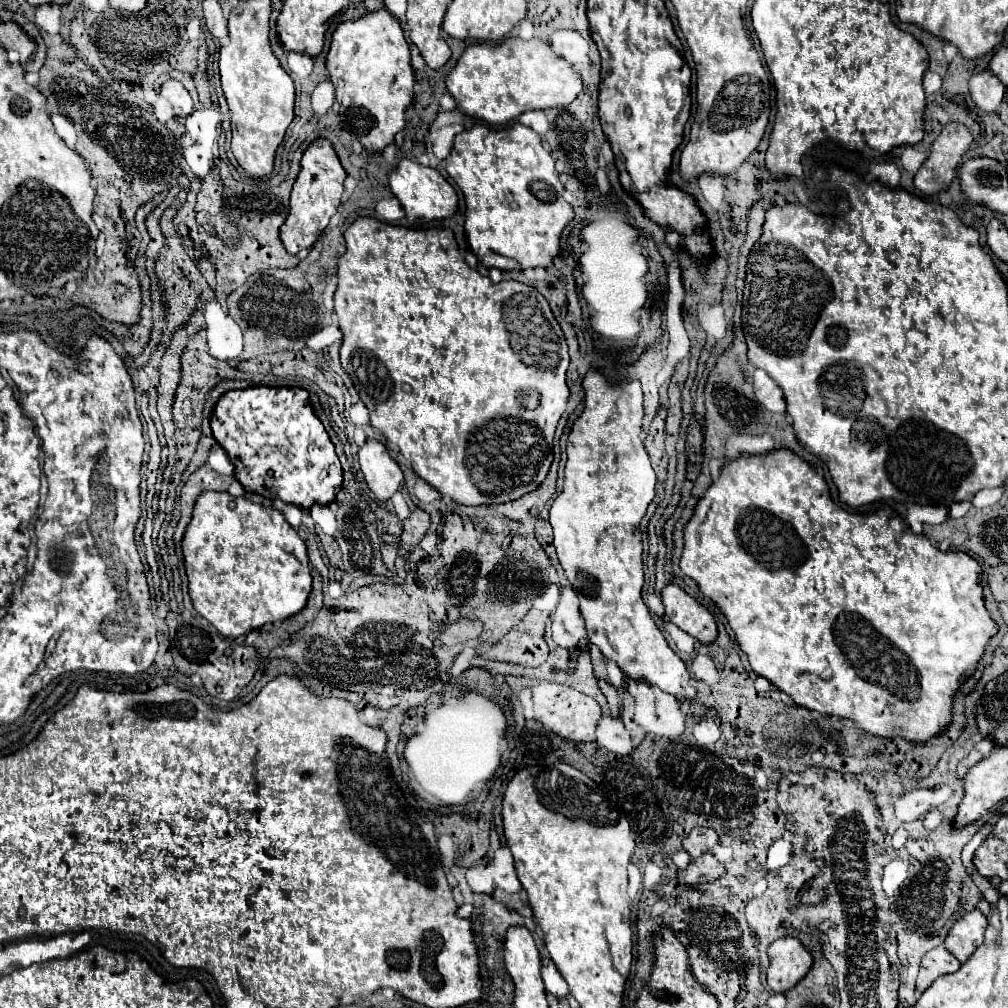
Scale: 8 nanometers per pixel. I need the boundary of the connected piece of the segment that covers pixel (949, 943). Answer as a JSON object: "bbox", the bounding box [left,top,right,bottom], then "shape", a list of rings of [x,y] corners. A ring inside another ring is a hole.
{"bbox":[945,909,987,963],"shape":[[[979,909],[967,913],[963,919],[959,919],[951,927],[951,931],[949,931],[947,939],[945,939],[947,951],[957,961],[965,963],[973,955],[973,951],[979,945],[983,945],[983,933],[985,933],[985,929],[987,929],[987,917]]]}

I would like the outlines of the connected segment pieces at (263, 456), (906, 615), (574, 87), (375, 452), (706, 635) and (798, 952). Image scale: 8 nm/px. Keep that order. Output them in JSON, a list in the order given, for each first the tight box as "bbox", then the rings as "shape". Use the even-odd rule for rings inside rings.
[{"bbox":[211,387,343,509],"shape":[[[249,387],[239,391],[227,391],[219,397],[211,413],[211,431],[217,443],[225,449],[235,465],[235,479],[247,489],[247,493],[259,493],[267,499],[281,499],[285,503],[301,505],[309,509],[313,503],[329,503],[335,497],[335,487],[341,487],[343,471],[335,447],[309,405],[309,393],[301,387]]]},{"bbox":[681,447,997,741],"shape":[[[777,447],[771,453],[757,453],[751,457],[737,457],[725,463],[719,477],[711,481],[705,495],[699,499],[693,517],[683,529],[683,555],[681,571],[695,579],[699,589],[717,603],[725,613],[741,651],[749,657],[751,669],[769,679],[777,689],[785,691],[797,705],[809,707],[825,715],[837,715],[853,719],[855,725],[871,735],[881,737],[907,737],[911,741],[927,741],[927,737],[939,735],[951,721],[953,695],[983,655],[987,641],[997,633],[997,625],[989,617],[983,603],[983,587],[979,583],[979,563],[961,551],[939,551],[925,535],[917,535],[911,527],[895,515],[892,507],[884,504],[873,513],[853,513],[831,501],[829,487],[811,465],[807,465],[793,451]]]},{"bbox":[445,37,583,125],"shape":[[[519,37],[505,39],[497,45],[467,45],[457,65],[447,73],[445,85],[465,115],[493,125],[505,125],[529,109],[569,105],[583,89],[581,79],[573,67],[565,59],[557,57],[545,41],[523,41]]]},{"bbox":[359,439,403,501],"shape":[[[369,439],[359,449],[359,465],[369,489],[379,501],[387,501],[403,485],[403,471],[391,459],[383,443]]]},{"bbox":[661,583,717,643],"shape":[[[675,583],[665,585],[661,591],[661,599],[665,605],[665,615],[669,615],[669,619],[679,629],[693,635],[701,643],[715,641],[717,625],[713,615],[691,595],[687,595],[679,585]]]},{"bbox":[767,937,813,993],"shape":[[[783,937],[771,943],[767,955],[771,963],[767,969],[767,983],[775,993],[789,991],[813,965],[813,957],[797,937]]]}]

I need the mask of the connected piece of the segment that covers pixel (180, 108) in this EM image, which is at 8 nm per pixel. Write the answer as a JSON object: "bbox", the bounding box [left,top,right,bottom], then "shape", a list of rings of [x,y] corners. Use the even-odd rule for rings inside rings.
{"bbox":[159,79,193,115],"shape":[[[175,79],[165,81],[165,83],[161,85],[159,95],[165,97],[165,99],[173,105],[173,113],[175,113],[175,115],[189,115],[191,109],[193,109],[191,95],[187,93],[187,89],[183,87],[181,81],[175,81]]]}

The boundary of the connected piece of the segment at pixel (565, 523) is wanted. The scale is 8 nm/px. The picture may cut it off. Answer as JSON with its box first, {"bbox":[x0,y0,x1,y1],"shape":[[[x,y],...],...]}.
{"bbox":[549,367,697,699],"shape":[[[593,367],[583,379],[583,389],[587,395],[585,409],[567,439],[563,491],[555,497],[549,515],[559,563],[577,591],[589,641],[601,649],[605,659],[615,661],[627,677],[645,679],[677,699],[695,697],[697,689],[687,665],[669,647],[641,599],[643,547],[639,523],[657,483],[641,441],[641,383],[637,379],[609,383],[603,371]]]}

